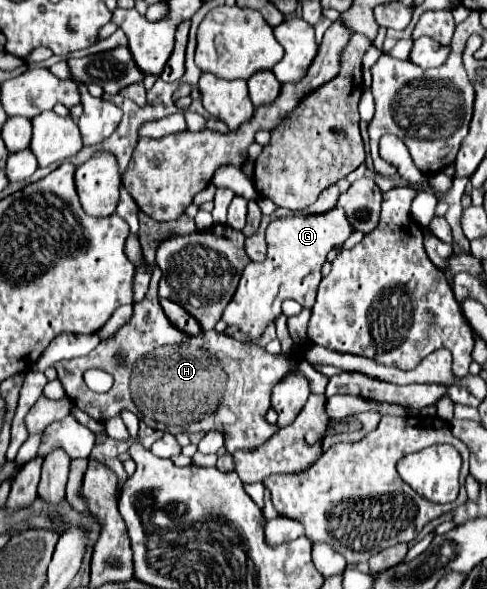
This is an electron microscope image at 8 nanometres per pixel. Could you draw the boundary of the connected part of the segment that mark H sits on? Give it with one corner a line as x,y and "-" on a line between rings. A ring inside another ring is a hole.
154,266
146,298
142,302
134,304
132,320
124,328
120,328
120,332
114,338
102,340
88,356
72,358
72,360
60,360
60,362
54,364
54,368
58,370
58,378
62,382
62,388
66,390
68,398
72,402
76,402
76,406
80,402
80,410
84,410
90,418
106,422
114,416
120,416
122,410
130,410
140,420
150,418
150,420
156,420
156,422
162,422
162,424
180,426
180,424
198,422
206,414
212,414
214,416
214,428
224,434
226,450
230,454
234,454
240,448
252,450
252,448
264,444
272,434
278,432
278,426
268,424
264,416
270,408
270,392
272,392
274,384
278,384
290,370
294,370
298,366
298,370
310,382
310,392
312,394
324,394
328,378
324,374
320,374
318,370
314,370
306,360
296,362
292,356
286,356
286,354
274,356
274,354
268,354
264,348
258,348
256,344
238,342
238,340
234,340
226,334
220,334
216,330
206,330
198,336
190,336
190,334
178,330
172,322
168,322
168,318
166,318
166,314
164,314
164,310
158,302
160,276
162,276
162,270
158,266
-
88,368
106,370
108,374
112,374
114,376
112,390
106,392
106,394
92,392
84,384
84,378
82,378

